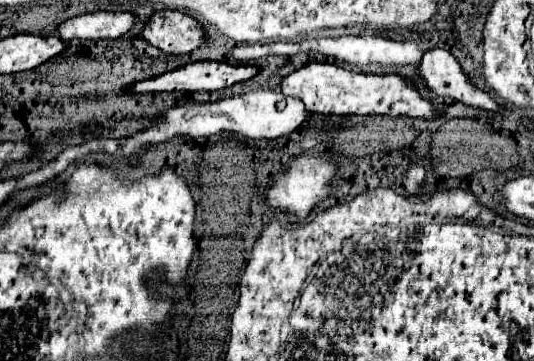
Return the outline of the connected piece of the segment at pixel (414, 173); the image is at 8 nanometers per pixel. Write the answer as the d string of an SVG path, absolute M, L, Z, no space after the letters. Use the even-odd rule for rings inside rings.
M412 166L408 168L408 174L404 178L404 186L408 190L408 194L418 194L418 186L424 182L424 176L426 176L426 170L422 166Z

